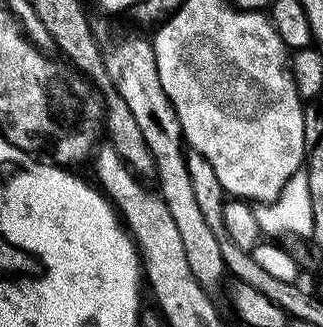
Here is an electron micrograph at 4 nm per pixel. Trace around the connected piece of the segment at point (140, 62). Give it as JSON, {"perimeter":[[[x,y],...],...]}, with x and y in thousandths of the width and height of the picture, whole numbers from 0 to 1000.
{"perimeter":[[[378,110],[316,147],[316,187],[334,214],[334,239],[347,239],[347,263],[359,263],[372,300],[396,312],[396,336],[409,336],[409,352],[446,407],[446,434],[458,434],[458,459],[471,459],[483,554],[489,550],[483,575],[520,642],[533,642],[533,667],[557,700],[557,731],[582,777],[582,813],[594,813],[594,838],[607,838],[607,862],[619,862],[632,890],[672,896],[687,853],[703,853],[706,844],[700,804],[681,777],[690,737],[656,716],[656,691],[644,691],[644,679],[632,679],[632,654],[619,654],[607,581],[594,569],[576,505],[579,468],[563,465],[563,388],[520,287],[508,287],[508,263],[495,263],[495,214],[483,214],[474,131],[455,113],[449,122],[440,110]]]}

